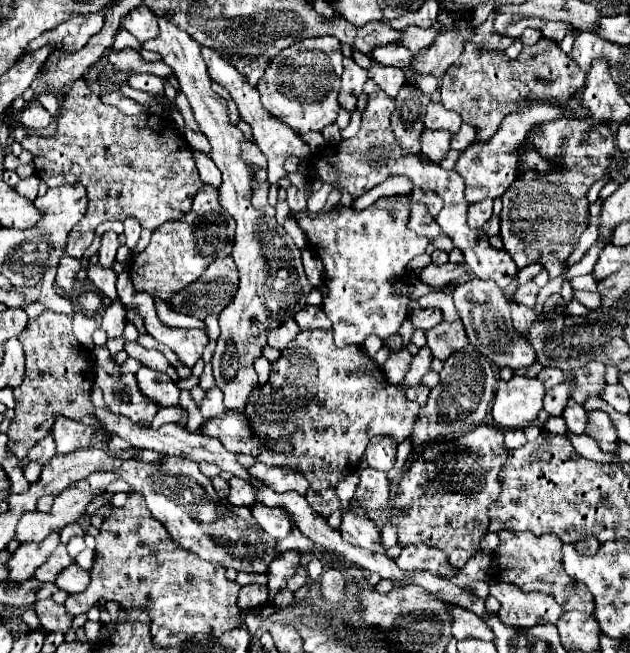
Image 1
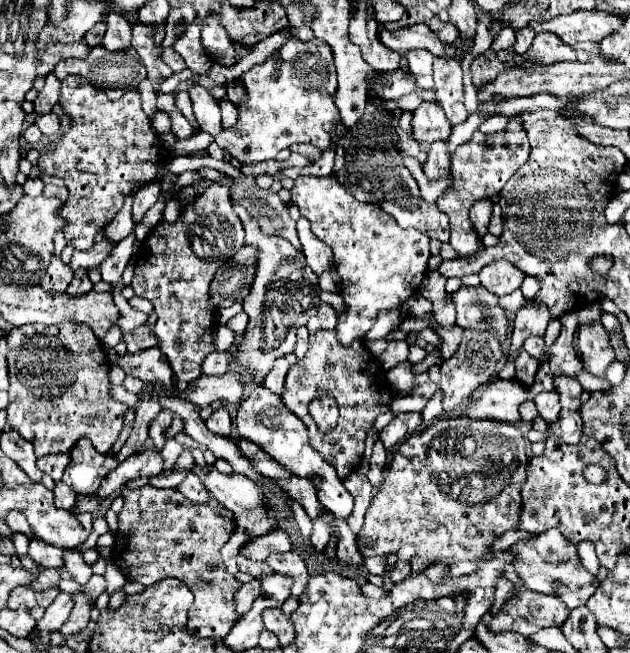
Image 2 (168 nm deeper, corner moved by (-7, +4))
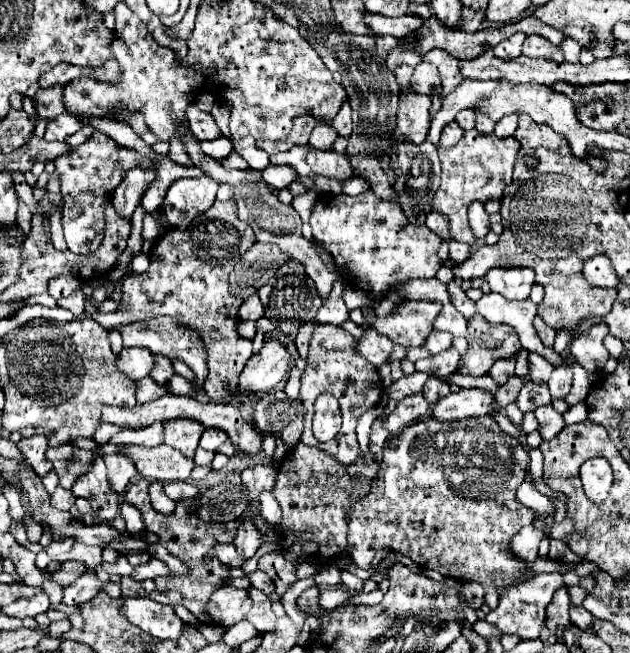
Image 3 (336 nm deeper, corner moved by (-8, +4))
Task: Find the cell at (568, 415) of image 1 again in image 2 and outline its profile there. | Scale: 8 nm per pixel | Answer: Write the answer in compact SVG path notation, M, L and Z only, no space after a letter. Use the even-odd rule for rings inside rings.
M557 375L555 377L555 387L561 393L561 405L565 409L579 411L579 407L581 407L581 393L583 393L583 387L579 385L579 381L573 379L573 377Z

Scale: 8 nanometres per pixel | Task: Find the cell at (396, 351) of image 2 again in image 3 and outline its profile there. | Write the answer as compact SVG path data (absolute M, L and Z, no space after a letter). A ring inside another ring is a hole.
M364 327L362 339L356 341L356 351L360 351L360 355L368 359L368 363L372 363L374 367L380 367L390 357L392 345L394 343L390 339L384 339L384 335L378 335L374 327Z

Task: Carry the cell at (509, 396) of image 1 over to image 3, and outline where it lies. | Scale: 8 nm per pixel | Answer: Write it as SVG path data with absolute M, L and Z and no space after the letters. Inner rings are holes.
M462 389L458 393L450 393L436 401L432 407L432 417L440 421L456 421L466 417L488 415L496 411L494 395L482 389Z

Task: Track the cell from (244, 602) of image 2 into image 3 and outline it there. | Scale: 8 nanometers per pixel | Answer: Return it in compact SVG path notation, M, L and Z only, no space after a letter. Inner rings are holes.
M222 587L216 593L212 593L212 599L206 607L206 615L216 627L228 629L234 623L238 623L248 613L248 609L250 599L246 595L246 589Z

